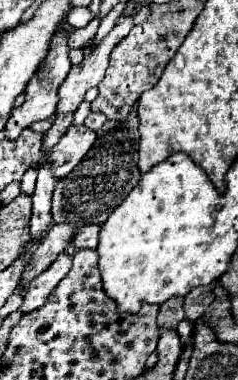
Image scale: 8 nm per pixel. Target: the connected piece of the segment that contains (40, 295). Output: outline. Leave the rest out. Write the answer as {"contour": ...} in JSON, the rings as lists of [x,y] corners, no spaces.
{"contour":[[[61,252],[57,260],[29,284],[29,288],[25,290],[21,312],[31,312],[41,308],[47,302],[49,294],[57,288],[57,284],[69,274],[69,270],[71,270],[71,254]]]}

